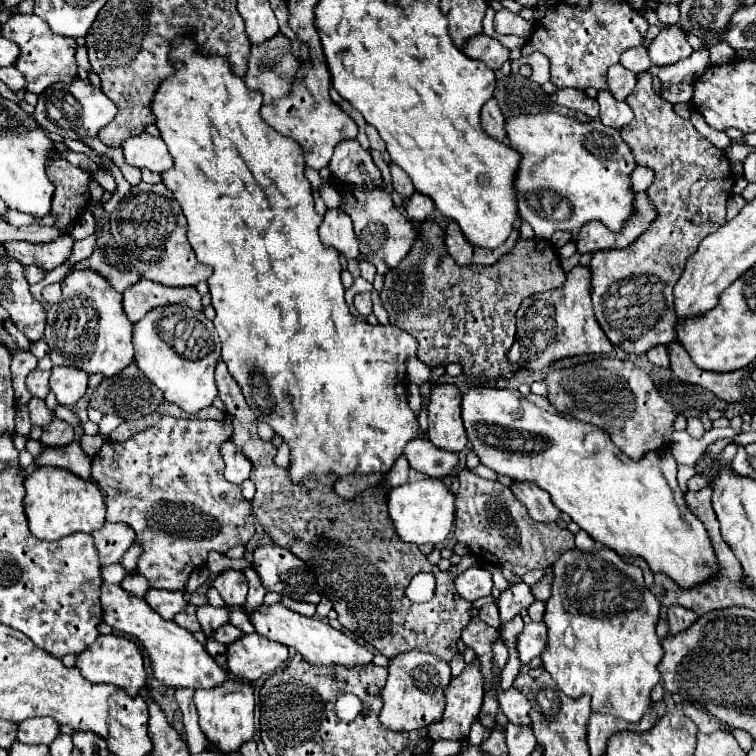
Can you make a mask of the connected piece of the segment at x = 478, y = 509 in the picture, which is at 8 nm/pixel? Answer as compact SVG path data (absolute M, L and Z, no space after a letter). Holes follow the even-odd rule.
M461 470L457 478L461 486L457 492L455 540L465 544L477 560L523 576L529 570L545 570L561 558L565 550L575 548L573 534L567 528L561 528L555 522L533 522L509 486L479 478L471 470ZM511 542L515 542L515 550L511 550Z

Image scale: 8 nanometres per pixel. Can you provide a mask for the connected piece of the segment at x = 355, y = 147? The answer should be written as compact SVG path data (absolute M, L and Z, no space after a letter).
M345 140L335 146L329 170L337 180L345 184L353 184L359 188L365 186L369 190L377 190L383 186L383 176L375 166L371 152L363 150L357 140Z

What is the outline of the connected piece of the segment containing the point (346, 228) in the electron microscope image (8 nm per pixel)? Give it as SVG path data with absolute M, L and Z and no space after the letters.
M331 208L325 212L323 222L319 226L319 236L327 246L337 248L347 258L357 258L359 244L357 244L355 234L353 234L351 218L343 210Z

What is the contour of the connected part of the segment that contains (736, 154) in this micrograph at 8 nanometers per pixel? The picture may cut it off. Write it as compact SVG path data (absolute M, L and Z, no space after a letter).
M733 142L727 150L725 150L725 154L727 154L727 158L729 160L737 160L737 162L743 162L745 160L745 156L749 154L749 152L753 152L754 149L751 146L741 146L741 144L737 144L737 142Z

